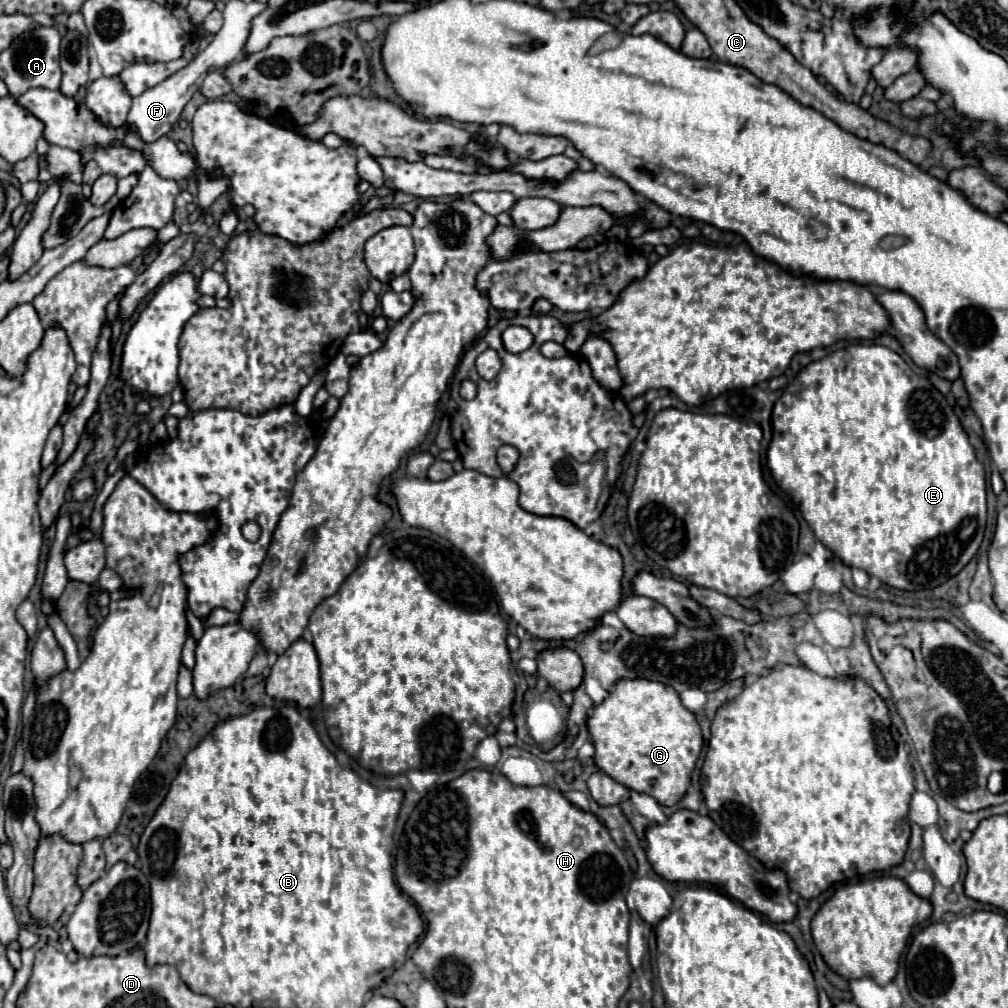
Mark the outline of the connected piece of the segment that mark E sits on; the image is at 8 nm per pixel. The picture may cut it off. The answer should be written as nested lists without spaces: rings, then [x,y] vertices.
[[[849,345],[835,353],[829,353],[821,361],[813,361],[799,371],[799,375],[783,389],[771,415],[773,439],[767,449],[767,467],[775,483],[791,497],[799,507],[803,519],[813,531],[815,539],[821,541],[829,551],[833,551],[847,567],[857,567],[877,577],[881,583],[903,589],[903,591],[923,591],[935,589],[947,579],[955,577],[977,553],[987,521],[987,485],[985,467],[977,461],[975,449],[971,447],[967,433],[963,431],[953,407],[925,377],[919,377],[911,367],[891,349],[881,345]]]

